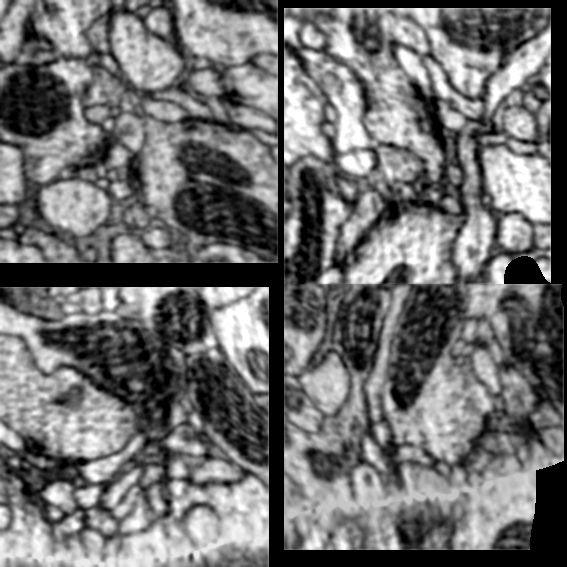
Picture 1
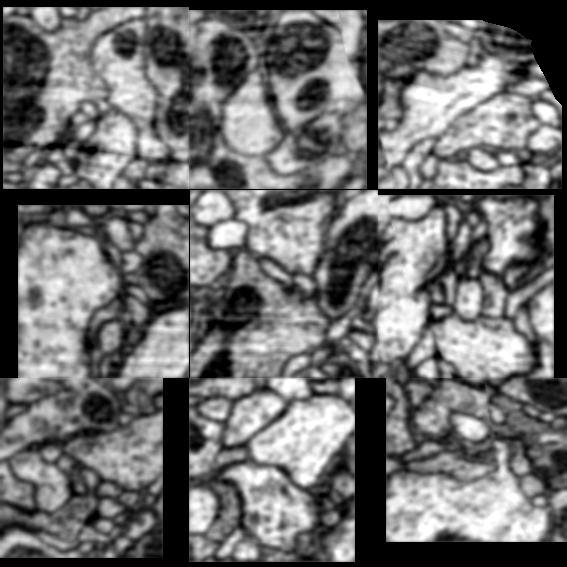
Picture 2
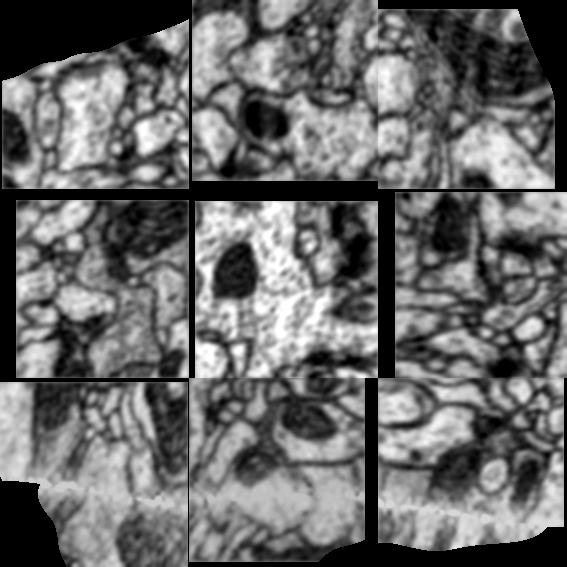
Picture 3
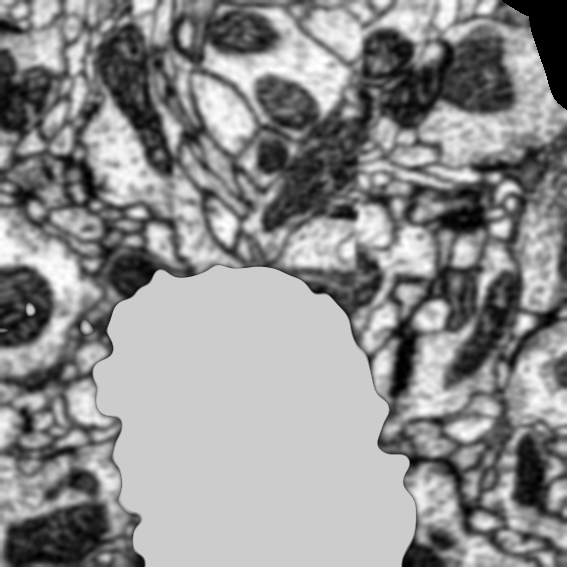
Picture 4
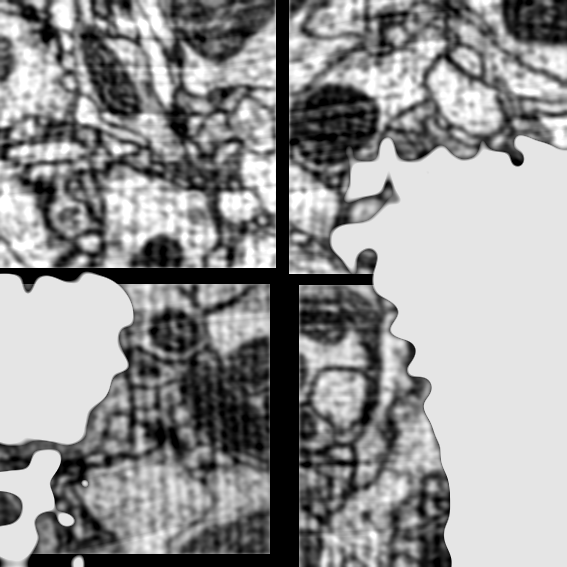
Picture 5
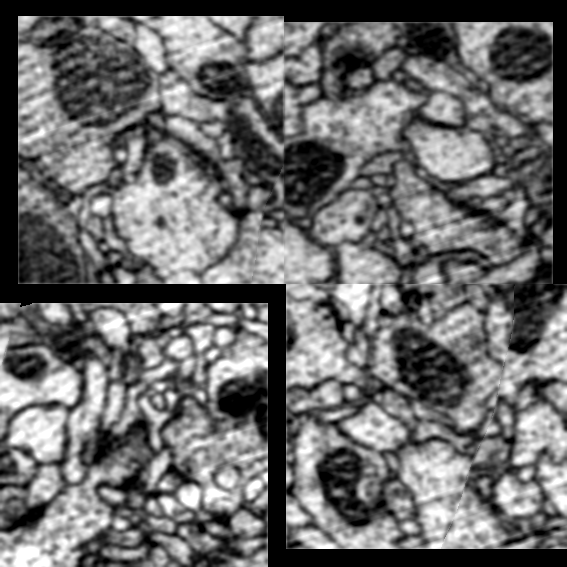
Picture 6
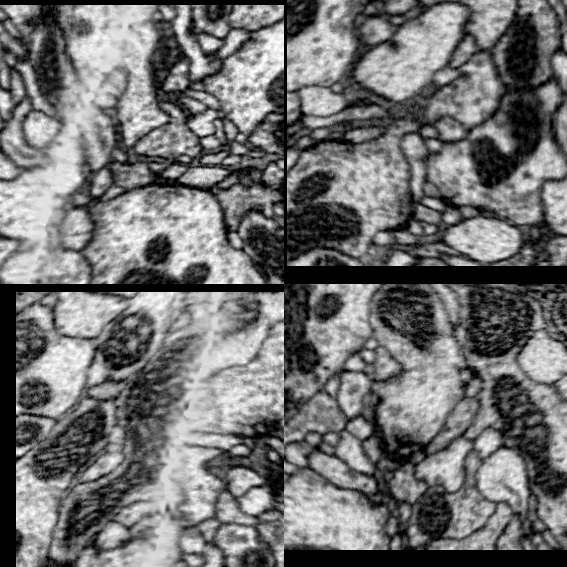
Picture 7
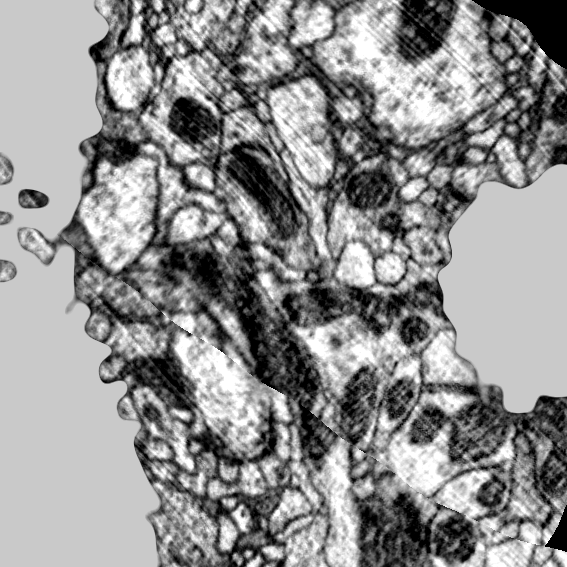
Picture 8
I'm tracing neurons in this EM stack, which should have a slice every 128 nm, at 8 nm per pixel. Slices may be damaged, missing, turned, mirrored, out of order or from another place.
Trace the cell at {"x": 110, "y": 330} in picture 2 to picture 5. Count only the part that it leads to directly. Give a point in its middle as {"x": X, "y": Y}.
{"x": 464, "y": 59}

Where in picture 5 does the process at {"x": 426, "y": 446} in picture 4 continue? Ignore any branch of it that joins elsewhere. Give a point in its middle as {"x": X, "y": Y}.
{"x": 142, "y": 161}

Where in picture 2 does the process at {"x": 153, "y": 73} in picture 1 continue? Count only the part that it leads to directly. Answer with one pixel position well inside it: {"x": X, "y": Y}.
{"x": 173, "y": 341}

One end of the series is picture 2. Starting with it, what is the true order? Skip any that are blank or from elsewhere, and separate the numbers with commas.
2, 8, 7, 1, 4, 5, 6, 3

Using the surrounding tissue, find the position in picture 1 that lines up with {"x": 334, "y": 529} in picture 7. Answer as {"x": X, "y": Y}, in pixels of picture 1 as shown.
{"x": 516, "y": 508}

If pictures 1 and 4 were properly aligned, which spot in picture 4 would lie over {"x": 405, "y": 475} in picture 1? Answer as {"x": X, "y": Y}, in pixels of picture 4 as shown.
{"x": 182, "y": 223}

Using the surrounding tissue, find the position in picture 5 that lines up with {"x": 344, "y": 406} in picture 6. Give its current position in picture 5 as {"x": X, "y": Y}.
{"x": 48, "y": 129}

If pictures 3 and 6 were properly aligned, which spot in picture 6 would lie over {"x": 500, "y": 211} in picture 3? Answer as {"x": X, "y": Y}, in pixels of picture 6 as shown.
{"x": 496, "y": 43}

